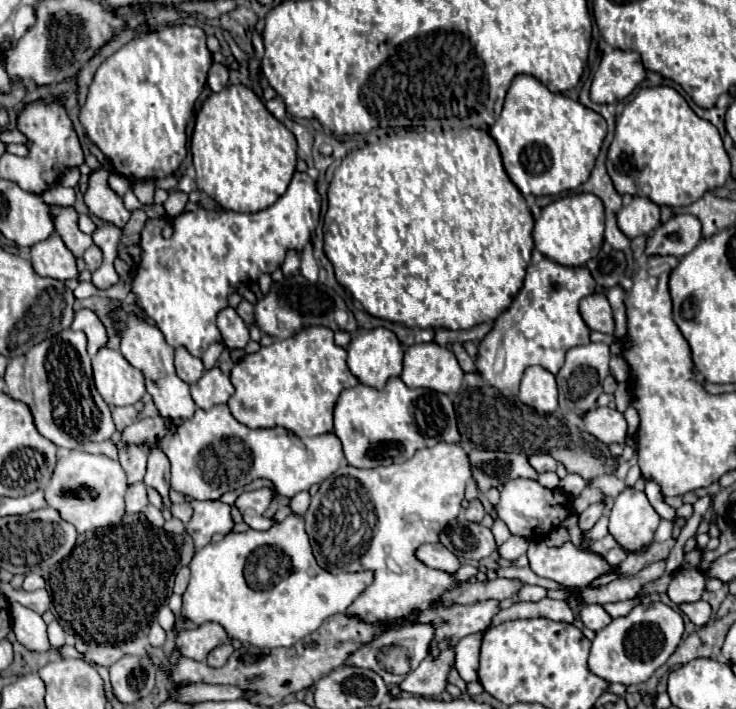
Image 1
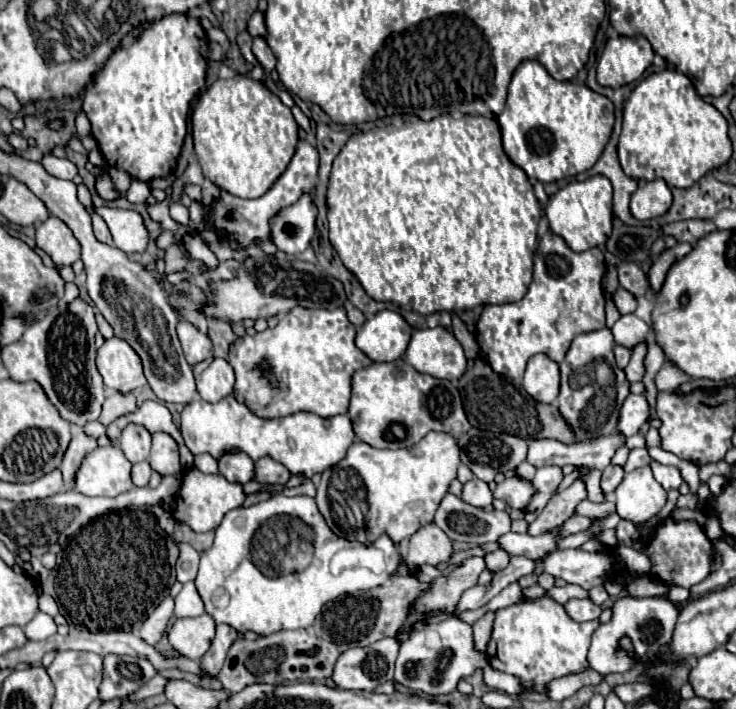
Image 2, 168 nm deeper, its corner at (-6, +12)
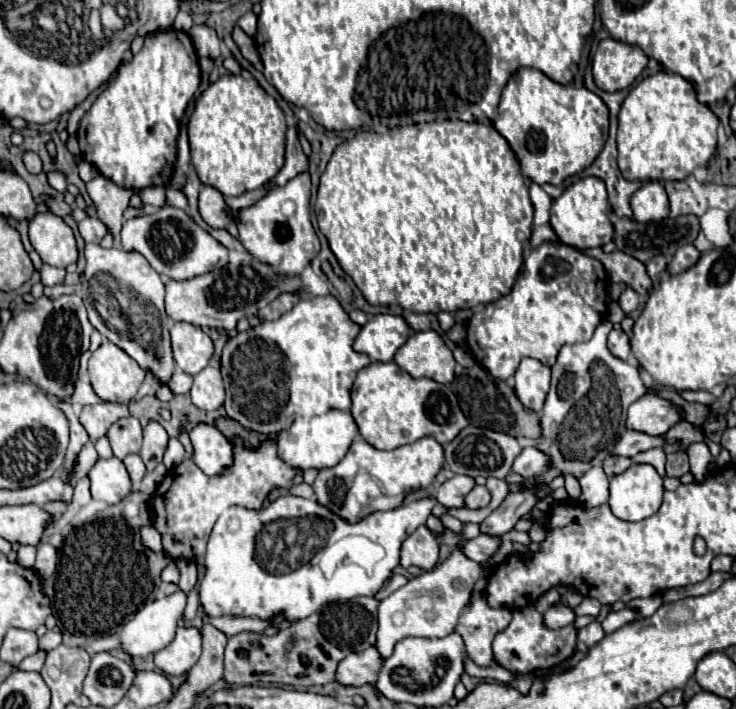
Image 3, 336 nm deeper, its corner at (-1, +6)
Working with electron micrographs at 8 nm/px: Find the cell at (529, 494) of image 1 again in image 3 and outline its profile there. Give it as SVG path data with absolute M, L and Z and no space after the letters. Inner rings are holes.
M474 486L464 498L466 508L484 508L488 506L488 502L490 502L490 492L486 486Z

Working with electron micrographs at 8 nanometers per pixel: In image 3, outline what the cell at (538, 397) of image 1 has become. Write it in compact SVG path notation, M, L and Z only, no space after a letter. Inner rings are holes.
M522 358L514 378L514 390L520 402L530 410L540 412L550 388L550 368L534 358Z

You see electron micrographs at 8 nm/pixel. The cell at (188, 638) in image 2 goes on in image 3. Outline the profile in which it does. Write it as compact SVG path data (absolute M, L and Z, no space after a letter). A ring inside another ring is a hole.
M180 626L174 642L166 646L166 650L154 654L154 666L168 676L182 676L198 662L200 646L200 632L196 628Z

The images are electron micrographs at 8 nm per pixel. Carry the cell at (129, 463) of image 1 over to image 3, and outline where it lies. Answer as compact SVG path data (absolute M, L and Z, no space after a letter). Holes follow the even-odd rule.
M120 418L108 430L108 440L116 458L124 458L126 454L138 454L142 446L142 426L136 418Z

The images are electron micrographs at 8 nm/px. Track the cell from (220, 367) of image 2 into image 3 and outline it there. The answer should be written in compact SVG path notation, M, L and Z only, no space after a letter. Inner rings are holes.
M206 366L202 372L198 372L194 376L194 384L192 384L192 402L200 408L200 410L216 410L224 404L224 384L222 384L222 376L218 368Z

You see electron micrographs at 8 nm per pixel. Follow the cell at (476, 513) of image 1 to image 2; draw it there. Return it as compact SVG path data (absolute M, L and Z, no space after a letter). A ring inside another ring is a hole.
M473 478L473 480L469 480L469 482L463 486L463 494L461 494L461 498L463 498L467 504L471 504L471 506L485 508L485 506L491 504L493 494L491 494L489 486L487 486L483 480Z

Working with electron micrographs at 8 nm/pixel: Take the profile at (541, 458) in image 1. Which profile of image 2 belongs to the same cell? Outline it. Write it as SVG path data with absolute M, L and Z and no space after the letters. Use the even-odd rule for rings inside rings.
M617 432L611 436L601 436L589 442L575 442L575 444L561 444L557 440L531 440L529 442L529 456L527 462L533 466L591 466L603 470L609 466L617 446L625 442L623 436Z

